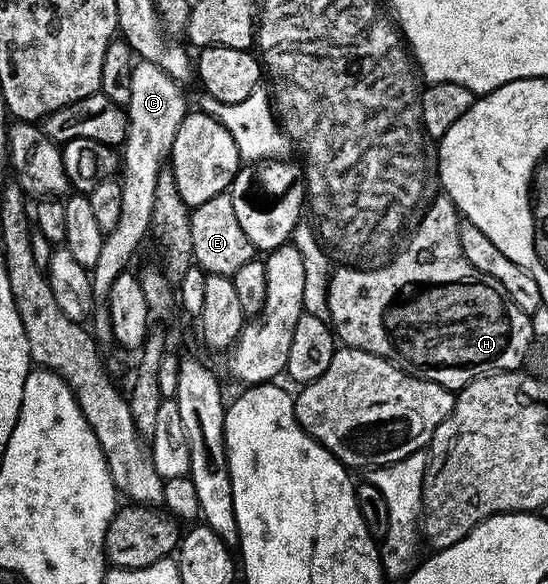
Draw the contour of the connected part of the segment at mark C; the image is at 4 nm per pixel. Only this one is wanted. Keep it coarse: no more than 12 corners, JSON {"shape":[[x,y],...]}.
{"shape":[[134,62],[123,210],[91,268],[91,327],[112,336],[115,277],[153,226],[155,185],[187,114],[182,84]]}

